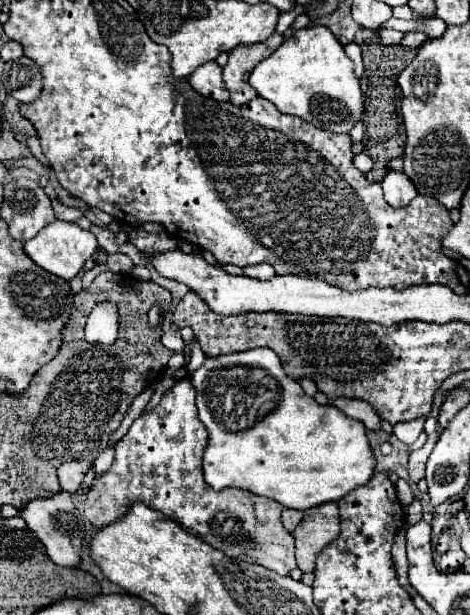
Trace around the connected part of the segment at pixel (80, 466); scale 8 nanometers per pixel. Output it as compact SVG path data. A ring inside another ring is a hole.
M67 461L67 463L59 465L57 475L59 475L61 489L67 493L75 493L91 467L93 467L91 461Z

